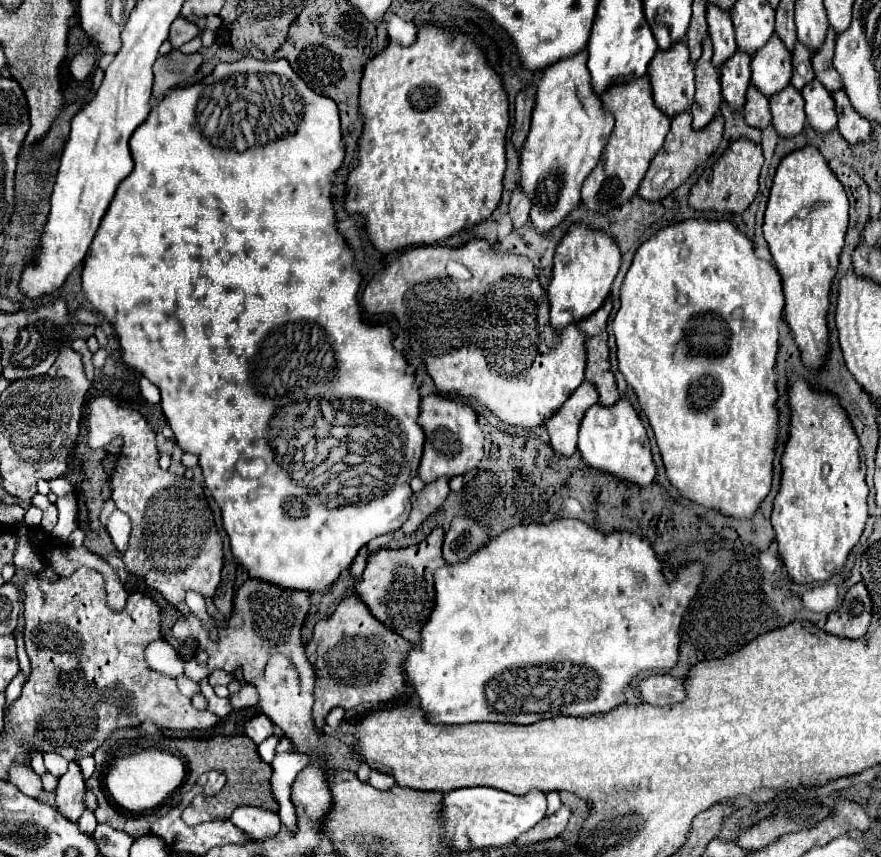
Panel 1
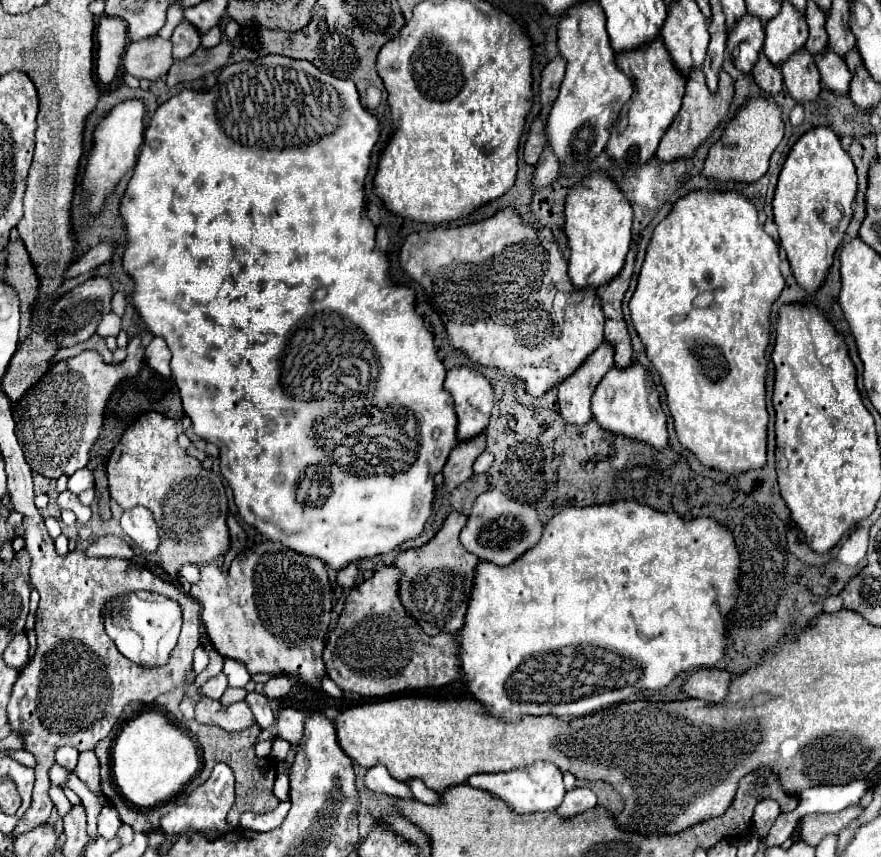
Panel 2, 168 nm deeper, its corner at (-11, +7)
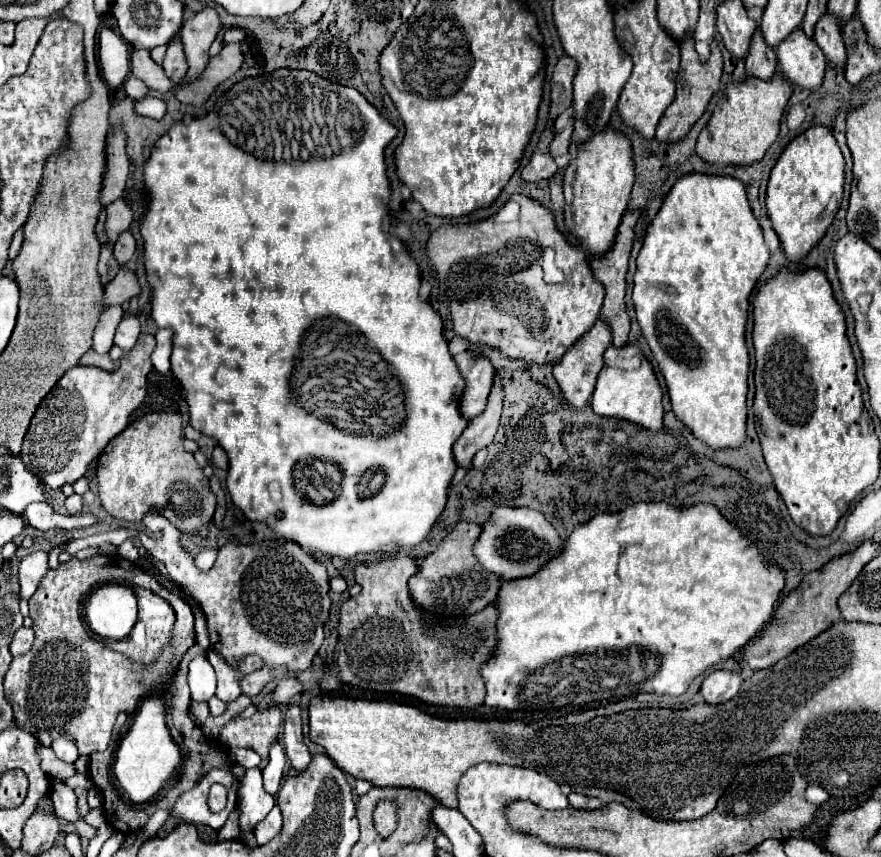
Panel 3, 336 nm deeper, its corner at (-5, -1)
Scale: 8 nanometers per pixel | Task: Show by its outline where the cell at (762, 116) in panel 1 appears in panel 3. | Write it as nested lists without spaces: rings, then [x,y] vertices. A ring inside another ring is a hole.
[[[759,30],[753,36],[749,54],[745,58],[745,72],[747,72],[747,76],[761,78],[761,80],[771,80],[771,76],[775,76],[775,72],[777,72],[775,50],[765,44]]]

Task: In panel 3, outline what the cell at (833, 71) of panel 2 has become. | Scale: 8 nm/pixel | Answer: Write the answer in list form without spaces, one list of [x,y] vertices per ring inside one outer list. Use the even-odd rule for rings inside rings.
[[[825,14],[817,22],[813,40],[821,46],[821,50],[825,52],[825,60],[833,70],[845,68],[847,52],[845,52],[845,44],[843,44],[843,38],[841,38],[841,28],[839,28],[839,24],[833,16]]]

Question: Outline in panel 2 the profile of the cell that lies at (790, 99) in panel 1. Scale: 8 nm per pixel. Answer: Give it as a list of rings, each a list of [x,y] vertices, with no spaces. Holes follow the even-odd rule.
[[[805,48],[791,54],[791,58],[781,64],[781,72],[789,94],[797,102],[811,102],[817,98],[821,90],[821,74],[815,66],[815,58]]]

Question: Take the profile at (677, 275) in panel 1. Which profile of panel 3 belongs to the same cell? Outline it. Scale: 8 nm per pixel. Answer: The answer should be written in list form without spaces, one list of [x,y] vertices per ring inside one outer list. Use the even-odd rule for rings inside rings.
[[[689,174],[677,180],[647,228],[637,256],[633,304],[641,334],[665,378],[675,418],[713,452],[741,448],[747,440],[749,350],[745,328],[749,320],[749,296],[767,262],[769,248],[749,206],[745,186],[731,176],[703,174]]]

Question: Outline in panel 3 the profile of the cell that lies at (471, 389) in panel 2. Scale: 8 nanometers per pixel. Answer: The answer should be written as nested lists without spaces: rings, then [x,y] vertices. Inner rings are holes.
[[[471,350],[457,354],[455,364],[465,380],[465,388],[457,400],[459,412],[463,414],[465,420],[471,420],[485,410],[487,396],[489,396],[491,386],[493,386],[495,368],[491,366],[489,360],[477,356]]]

